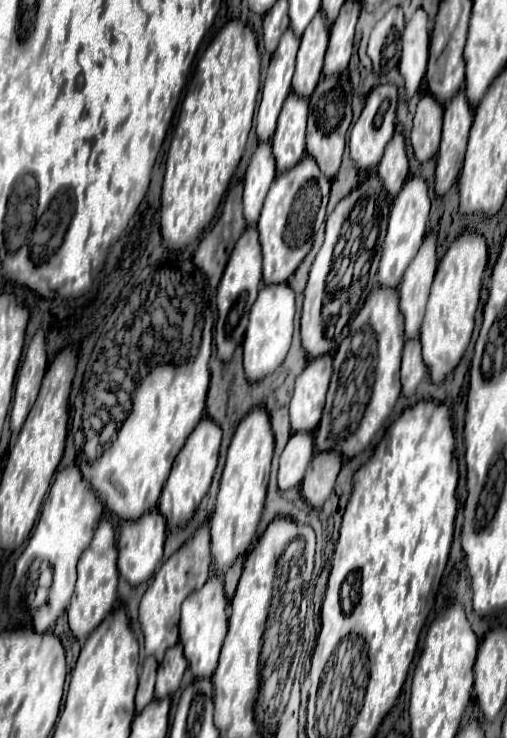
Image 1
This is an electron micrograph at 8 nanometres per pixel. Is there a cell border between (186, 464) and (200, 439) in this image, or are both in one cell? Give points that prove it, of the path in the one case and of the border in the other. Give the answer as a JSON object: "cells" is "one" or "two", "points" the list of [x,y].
{"cells":"one","points":[[184,461]]}

